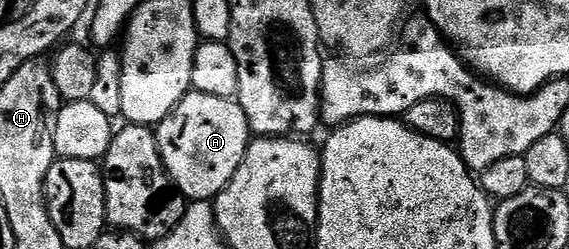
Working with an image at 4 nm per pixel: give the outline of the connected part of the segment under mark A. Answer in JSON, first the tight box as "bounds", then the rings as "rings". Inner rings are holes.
{"bounds":[155,92,251,202],"rings":[[[191,92],[155,127],[169,179],[186,200],[208,202],[227,188],[249,151],[251,131],[240,102]]]}

